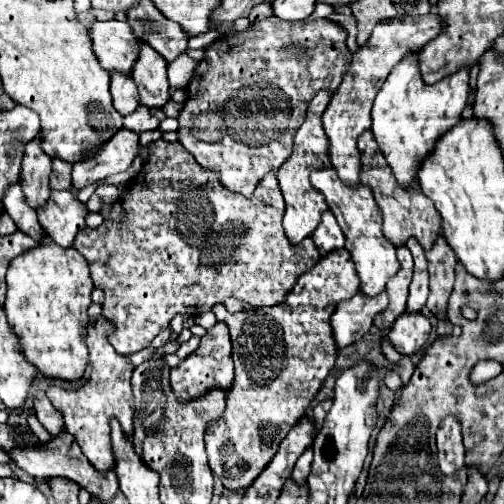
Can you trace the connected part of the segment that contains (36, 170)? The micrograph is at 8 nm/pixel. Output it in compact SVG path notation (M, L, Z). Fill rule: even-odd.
M38 132L36 140L30 140L24 146L22 172L20 172L22 188L24 188L24 194L32 208L46 204L48 194L50 194L48 176L52 170L52 162L50 162L50 156L40 148L40 140L42 140L42 136Z

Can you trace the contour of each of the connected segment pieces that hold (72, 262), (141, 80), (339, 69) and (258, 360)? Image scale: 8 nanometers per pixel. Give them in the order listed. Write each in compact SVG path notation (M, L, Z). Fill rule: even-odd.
M48 242L48 244L40 244L38 248L30 248L28 252L24 252L24 256L18 256L16 260L12 260L10 268L8 268L8 274L6 274L6 282L8 282L8 292L6 292L6 302L4 302L4 310L6 310L6 318L8 318L8 324L14 328L16 336L20 338L20 350L24 354L24 358L28 362L32 362L44 376L50 376L50 378L64 378L64 380L78 380L84 370L86 370L86 364L88 364L88 348L84 344L86 340L86 324L88 324L88 306L92 304L90 300L90 292L94 288L92 284L92 278L88 276L88 264L84 260L84 256L80 256L80 252L76 252L74 248L60 248L56 242Z
M140 42L140 56L132 68L132 78L140 90L140 104L148 108L162 108L170 100L166 60L144 42Z
M276 16L256 20L244 32L226 32L204 50L202 62L186 88L186 102L178 114L180 144L206 168L220 174L220 182L250 196L266 172L276 172L292 154L292 140L304 122L306 108L320 88L334 92L348 72L352 52L346 46L346 30L328 18L282 22Z
M340 248L328 252L328 256L322 256L314 268L304 272L296 280L292 292L288 292L288 296L284 298L284 304L264 306L256 310L250 308L228 316L226 324L230 328L236 376L232 388L228 388L226 392L224 416L220 416L220 420L214 420L206 432L208 464L224 484L242 486L242 488L252 484L252 480L272 460L278 444L288 434L288 430L304 416L310 400L322 388L338 354L332 340L330 316L338 302L352 298L356 292L358 292L358 276L352 258L348 256L346 248Z

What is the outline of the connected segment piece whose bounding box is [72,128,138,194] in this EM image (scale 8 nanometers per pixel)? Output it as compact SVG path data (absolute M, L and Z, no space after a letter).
M120 128L112 140L100 146L100 152L96 156L72 164L72 192L76 194L90 184L100 184L112 174L126 172L136 156L136 148L138 136L126 128Z

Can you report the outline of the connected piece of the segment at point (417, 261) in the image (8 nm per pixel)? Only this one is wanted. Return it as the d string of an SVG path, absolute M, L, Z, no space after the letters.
M410 238L406 242L408 250L414 256L414 278L410 284L410 296L408 296L408 312L420 312L428 298L428 262L424 256L424 248L416 238Z

